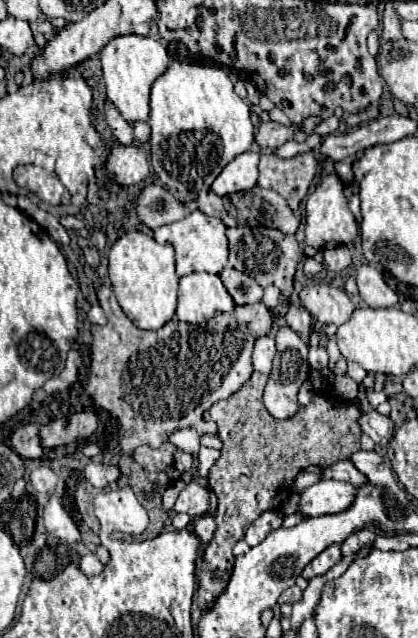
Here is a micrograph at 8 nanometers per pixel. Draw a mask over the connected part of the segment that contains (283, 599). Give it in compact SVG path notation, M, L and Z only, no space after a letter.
M293 585L293 587L289 587L287 591L283 591L281 593L281 597L279 597L279 605L283 605L283 603L297 603L297 601L301 601L301 589L297 587L297 585Z

